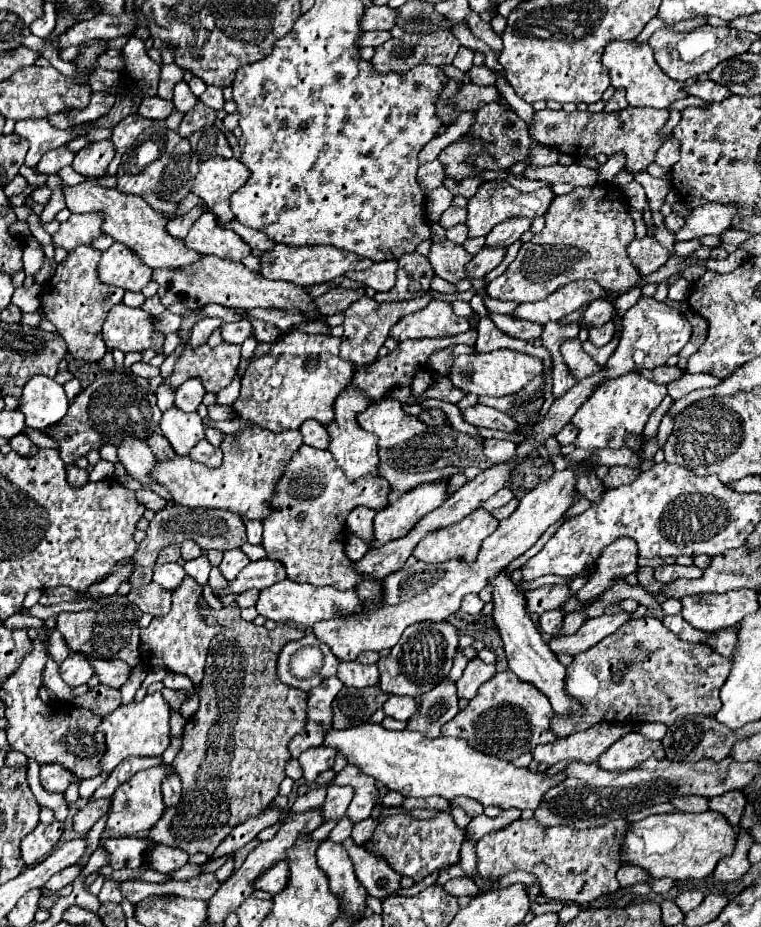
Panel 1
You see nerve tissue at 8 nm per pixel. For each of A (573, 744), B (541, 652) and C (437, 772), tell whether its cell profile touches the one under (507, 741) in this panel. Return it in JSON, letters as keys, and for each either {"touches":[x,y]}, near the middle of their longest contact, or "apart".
{"A":{"touches":[544,744]},"B":{"touches":[534,687]},"C":{"touches":[476,749]}}

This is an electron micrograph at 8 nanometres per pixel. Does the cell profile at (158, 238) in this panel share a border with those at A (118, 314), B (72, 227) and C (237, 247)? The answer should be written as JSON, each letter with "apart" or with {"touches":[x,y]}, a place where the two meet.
{"A":"apart","B":{"touches":[94,211]},"C":{"touches":[190,248]}}

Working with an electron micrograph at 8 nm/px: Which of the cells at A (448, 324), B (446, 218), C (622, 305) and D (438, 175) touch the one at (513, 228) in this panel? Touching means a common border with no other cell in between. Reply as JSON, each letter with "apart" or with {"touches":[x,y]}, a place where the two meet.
{"A":"apart","B":"apart","C":"apart","D":"apart"}

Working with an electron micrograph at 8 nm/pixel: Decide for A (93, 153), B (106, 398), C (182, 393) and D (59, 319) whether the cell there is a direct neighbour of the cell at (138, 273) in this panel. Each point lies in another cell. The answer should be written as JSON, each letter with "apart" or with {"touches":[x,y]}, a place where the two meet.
{"A":"apart","B":"apart","C":"apart","D":{"touches":[103,281]}}

